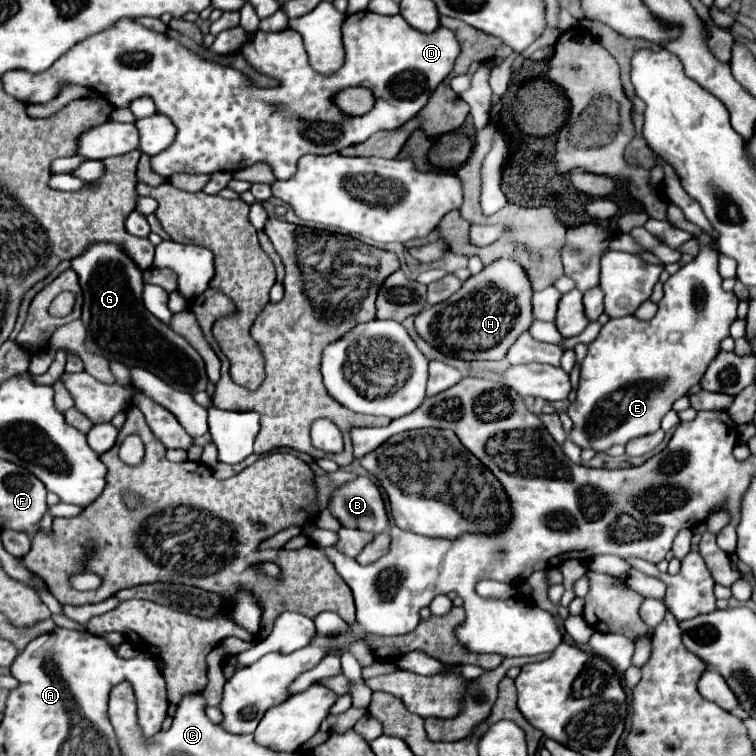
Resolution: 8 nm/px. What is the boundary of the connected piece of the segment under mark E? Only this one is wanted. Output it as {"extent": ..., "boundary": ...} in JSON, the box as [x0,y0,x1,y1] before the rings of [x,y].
{"extent":[567,233,739,451],"boundary":[[[699,233],[693,237],[699,241],[699,255],[665,281],[665,295],[659,301],[657,315],[651,321],[641,321],[635,315],[609,319],[601,327],[597,339],[589,343],[589,353],[581,365],[577,399],[567,411],[573,421],[569,439],[579,447],[607,451],[611,445],[625,445],[629,439],[655,433],[663,415],[671,411],[673,403],[701,381],[707,365],[719,353],[719,343],[729,337],[729,327],[737,319],[739,299],[733,291],[725,291],[721,287],[723,279],[717,269],[719,253],[713,249],[713,237],[709,233]]]}

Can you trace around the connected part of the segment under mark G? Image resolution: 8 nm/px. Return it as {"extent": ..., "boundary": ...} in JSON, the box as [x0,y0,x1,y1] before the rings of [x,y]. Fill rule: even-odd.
{"extent":[71,243,207,395],"boundary":[[[91,243],[79,257],[71,259],[71,267],[79,277],[79,285],[83,289],[83,325],[87,329],[87,339],[85,347],[93,353],[99,353],[101,357],[109,361],[119,361],[127,367],[143,367],[157,377],[161,377],[167,385],[171,385],[177,391],[195,395],[199,391],[207,389],[207,375],[205,375],[205,363],[201,355],[169,325],[163,321],[155,319],[147,309],[143,307],[141,301],[141,291],[143,291],[143,273],[137,267],[137,263],[125,253],[125,249],[117,243]]]}

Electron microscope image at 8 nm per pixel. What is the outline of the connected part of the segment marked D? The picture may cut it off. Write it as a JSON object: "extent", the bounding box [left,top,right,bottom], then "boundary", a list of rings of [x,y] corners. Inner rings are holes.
{"extent":[1,11,459,179],"boundary":[[[359,11],[347,15],[343,23],[343,45],[345,45],[345,65],[331,77],[321,77],[307,63],[307,53],[303,47],[303,39],[297,31],[285,29],[281,33],[265,33],[257,31],[253,41],[249,41],[241,51],[249,59],[249,65],[267,77],[279,81],[277,87],[261,89],[249,83],[249,79],[237,73],[231,67],[223,67],[219,63],[211,63],[191,53],[177,41],[167,35],[159,35],[135,19],[119,19],[105,31],[99,31],[83,41],[79,41],[71,51],[61,55],[49,69],[43,73],[27,73],[21,69],[7,71],[1,81],[5,91],[23,101],[23,103],[49,103],[57,97],[63,85],[83,85],[97,91],[103,99],[113,103],[115,107],[129,107],[129,103],[141,95],[149,95],[157,111],[167,115],[175,127],[177,137],[175,143],[163,153],[151,157],[151,167],[155,173],[163,177],[171,177],[173,173],[213,173],[213,171],[237,171],[241,167],[249,167],[255,163],[269,163],[273,175],[277,179],[289,179],[295,169],[299,157],[305,153],[315,155],[331,155],[349,145],[357,145],[367,141],[373,133],[381,129],[397,129],[411,117],[419,113],[419,109],[427,103],[433,89],[451,73],[455,57],[459,55],[459,43],[453,31],[445,27],[437,27],[433,33],[421,33],[405,23],[401,15],[377,15],[371,11]],[[361,85],[369,89],[375,97],[375,105],[369,113],[361,117],[351,117],[343,113],[333,97],[347,87]]]}

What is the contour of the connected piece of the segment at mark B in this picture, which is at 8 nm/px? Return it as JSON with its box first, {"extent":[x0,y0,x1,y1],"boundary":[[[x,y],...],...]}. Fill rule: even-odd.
{"extent":[329,477,389,533],"boundary":[[[357,477],[337,489],[329,501],[329,509],[345,527],[373,533],[383,533],[389,529],[383,497],[369,477]]]}

